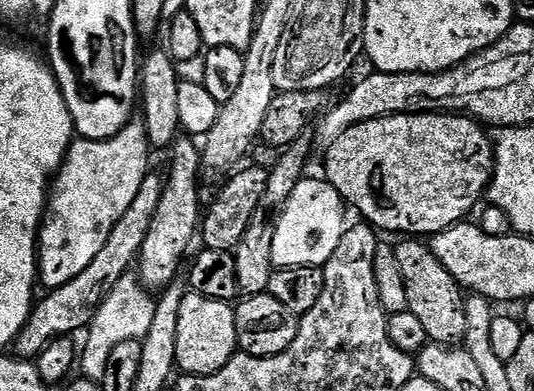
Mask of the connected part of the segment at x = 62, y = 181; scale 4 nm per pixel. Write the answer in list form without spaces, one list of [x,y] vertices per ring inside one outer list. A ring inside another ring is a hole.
[[[131,121],[110,139],[74,138],[47,195],[41,230],[37,232],[37,273],[45,289],[62,287],[79,277],[99,249],[107,245],[111,229],[127,213],[139,185],[150,174],[151,148],[144,122]]]

